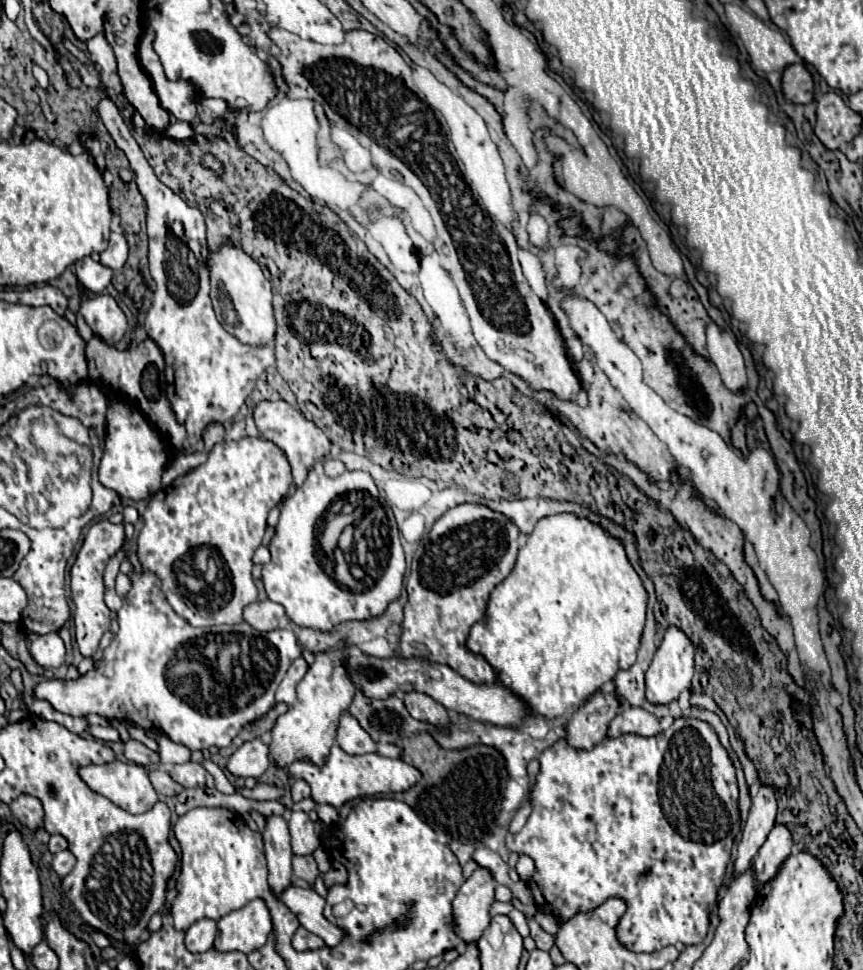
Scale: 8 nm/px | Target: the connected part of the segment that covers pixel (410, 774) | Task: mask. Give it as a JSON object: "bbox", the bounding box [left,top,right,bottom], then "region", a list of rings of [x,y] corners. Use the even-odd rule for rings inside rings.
{"bbox":[289,745,421,809],"region":[[[339,745],[331,747],[329,757],[323,765],[315,765],[311,761],[293,761],[289,765],[291,777],[301,777],[311,785],[311,797],[315,803],[329,803],[335,809],[341,809],[345,801],[357,797],[373,797],[381,793],[399,793],[411,789],[419,779],[421,771],[403,759],[389,759],[377,753],[367,755],[347,755]]]}

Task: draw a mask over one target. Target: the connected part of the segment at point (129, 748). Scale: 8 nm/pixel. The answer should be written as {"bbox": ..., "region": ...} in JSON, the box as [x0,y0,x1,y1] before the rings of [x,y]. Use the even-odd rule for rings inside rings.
{"bbox":[123,739,161,767],"region":[[[131,739],[131,741],[123,743],[123,747],[125,747],[125,757],[131,759],[133,763],[137,763],[137,765],[143,765],[143,767],[147,767],[147,765],[161,765],[159,753],[147,749],[147,747],[145,747],[143,743],[139,743],[139,741],[133,741],[133,739]]]}

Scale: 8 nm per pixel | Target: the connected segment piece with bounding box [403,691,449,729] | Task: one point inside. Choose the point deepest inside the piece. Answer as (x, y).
(421, 706)

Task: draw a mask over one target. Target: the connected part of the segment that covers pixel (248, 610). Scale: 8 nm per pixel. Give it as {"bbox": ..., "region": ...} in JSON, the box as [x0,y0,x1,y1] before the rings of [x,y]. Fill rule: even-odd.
{"bbox":[243,599,285,631],"region":[[[267,599],[267,601],[257,601],[247,605],[243,611],[243,617],[257,631],[273,631],[279,627],[281,619],[285,617],[285,609],[283,605]]]}

